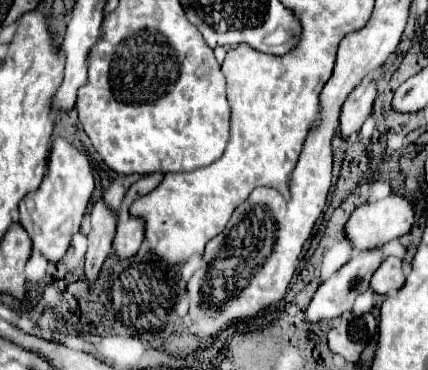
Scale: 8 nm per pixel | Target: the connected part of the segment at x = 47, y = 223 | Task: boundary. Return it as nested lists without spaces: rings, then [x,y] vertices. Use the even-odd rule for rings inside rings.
[[[63,138],[53,140],[47,174],[39,190],[33,194],[27,194],[27,198],[23,198],[23,202],[19,204],[17,224],[21,224],[27,230],[35,252],[43,254],[49,262],[61,260],[61,256],[67,252],[71,244],[73,234],[79,232],[79,226],[81,226],[81,220],[83,220],[83,214],[87,210],[93,190],[95,190],[95,182],[93,182],[87,156],[77,152]]]

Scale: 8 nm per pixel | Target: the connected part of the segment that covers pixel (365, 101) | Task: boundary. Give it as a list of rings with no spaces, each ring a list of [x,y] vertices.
[[[365,78],[345,100],[343,108],[341,108],[341,138],[349,140],[353,134],[357,134],[365,122],[365,118],[371,114],[373,110],[373,102],[375,102],[375,80],[373,78]]]

